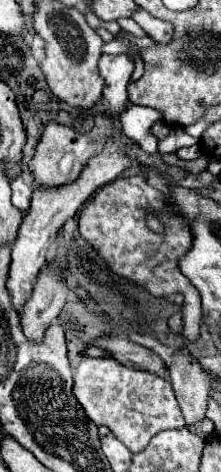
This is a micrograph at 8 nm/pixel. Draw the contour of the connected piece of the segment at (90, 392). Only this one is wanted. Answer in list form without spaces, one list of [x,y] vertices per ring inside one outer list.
[[[83,358],[75,368],[73,394],[87,418],[97,426],[107,426],[131,454],[143,452],[157,432],[185,426],[169,380],[145,370],[131,370],[113,358]]]

